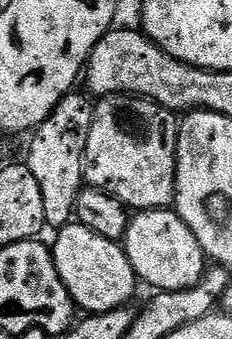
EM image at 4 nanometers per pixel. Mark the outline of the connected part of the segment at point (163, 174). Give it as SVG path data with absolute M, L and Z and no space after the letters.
M129 94L98 99L94 112L83 168L86 185L104 190L135 212L170 207L175 200L180 119L149 98Z

